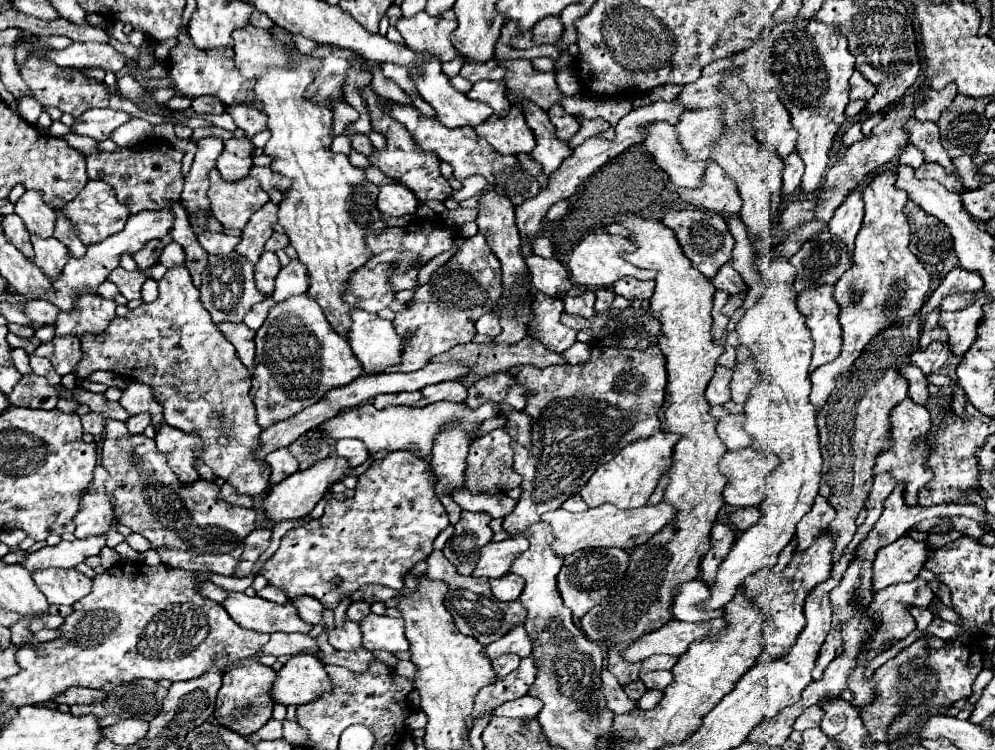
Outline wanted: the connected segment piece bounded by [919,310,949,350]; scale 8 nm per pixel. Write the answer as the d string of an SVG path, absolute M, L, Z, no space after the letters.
M934 310L924 320L923 334L921 334L921 340L919 340L921 350L925 350L931 342L947 342L947 338L949 338L938 326L939 313L939 310Z

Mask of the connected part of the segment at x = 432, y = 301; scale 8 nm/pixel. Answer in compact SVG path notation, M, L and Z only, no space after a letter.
M479 232L467 238L457 254L431 274L427 284L417 286L413 300L395 314L393 326L405 344L401 350L401 362L387 366L385 372L415 372L423 368L431 356L447 352L455 344L471 342L477 318L493 312L501 296L501 264L497 256L493 256L487 238Z

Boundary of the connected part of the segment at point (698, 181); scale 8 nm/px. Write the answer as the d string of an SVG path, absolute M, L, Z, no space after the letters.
M655 122L649 126L649 134L643 142L647 150L655 156L657 166L661 166L667 174L669 180L679 186L679 188L699 188L703 186L703 174L709 166L709 160L701 162L691 162L687 154L683 152L683 146L677 138L677 132L671 124L665 122Z

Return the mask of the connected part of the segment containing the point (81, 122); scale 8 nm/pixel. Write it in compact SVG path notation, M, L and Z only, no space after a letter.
M93 108L93 110L83 112L77 118L71 132L81 134L81 136L89 136L89 138L95 138L95 140L107 140L107 136L115 128L119 128L121 124L125 124L133 118L135 116L131 116L127 112L113 110L113 108Z

